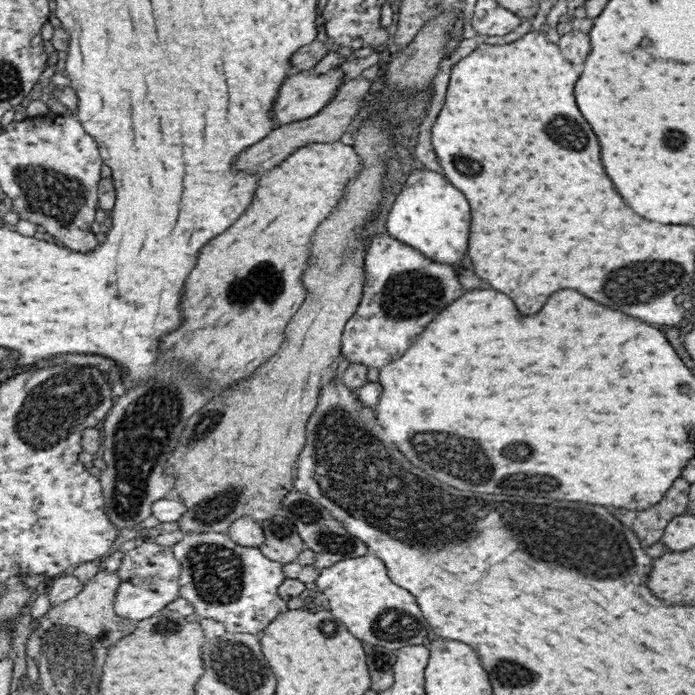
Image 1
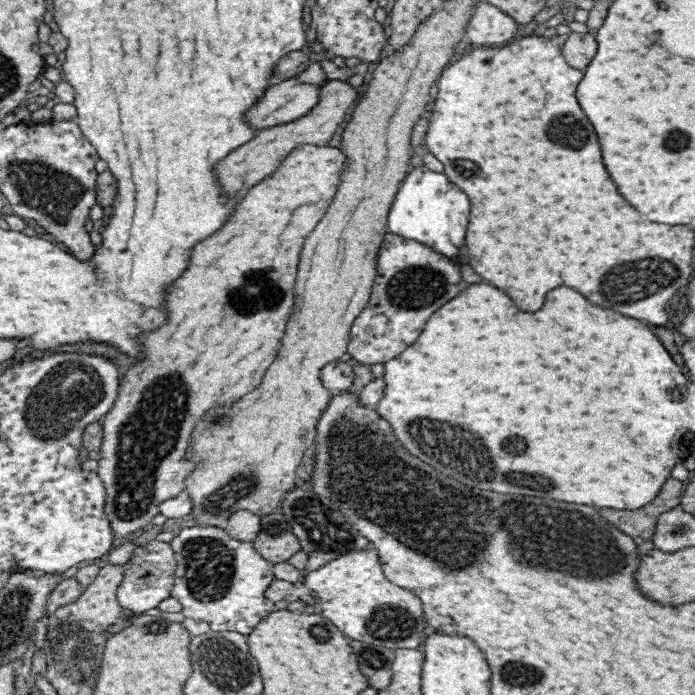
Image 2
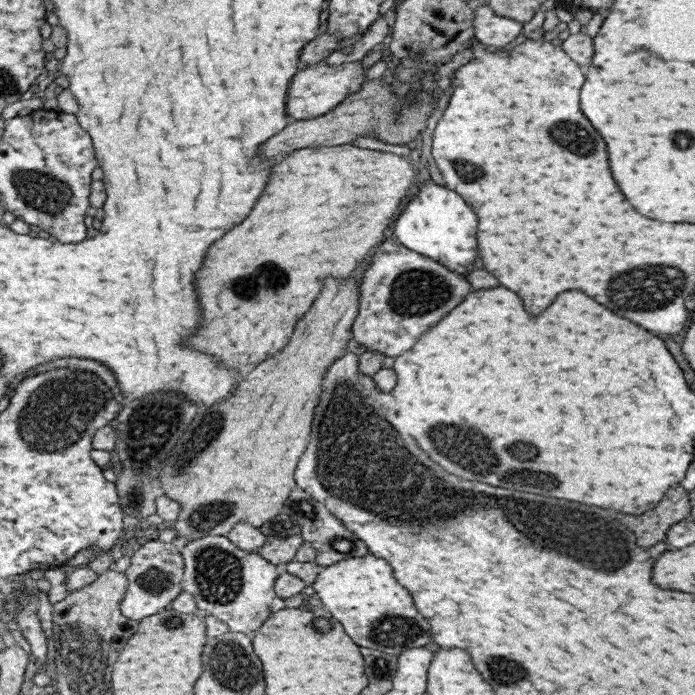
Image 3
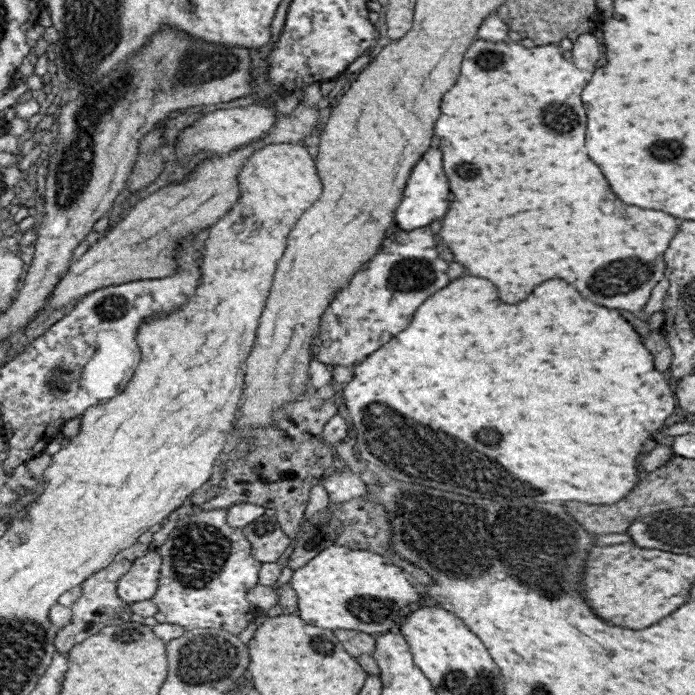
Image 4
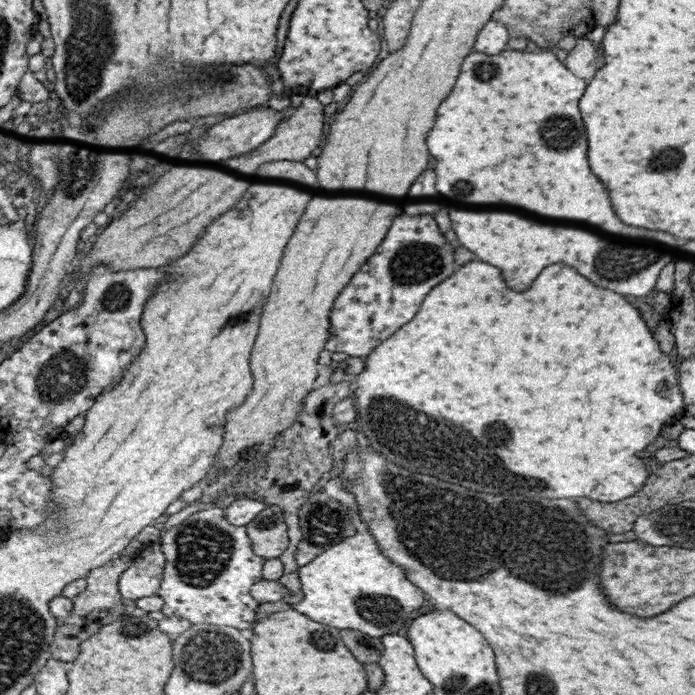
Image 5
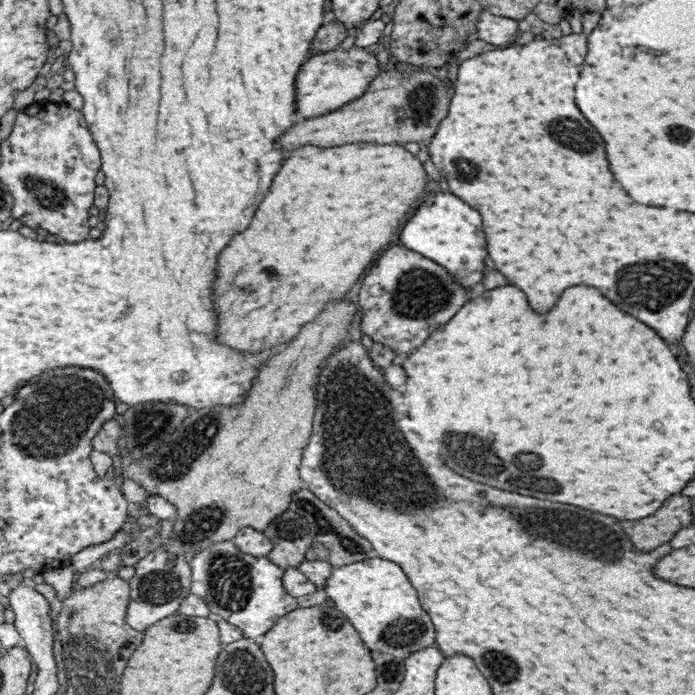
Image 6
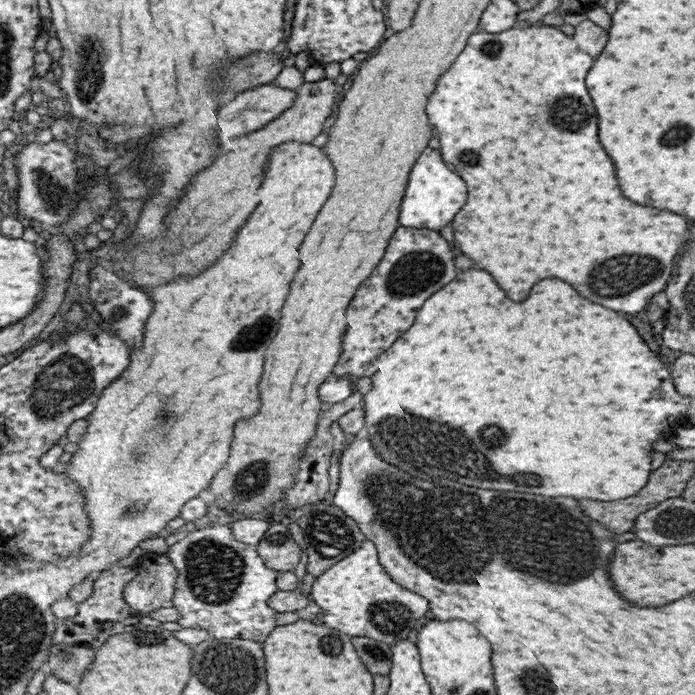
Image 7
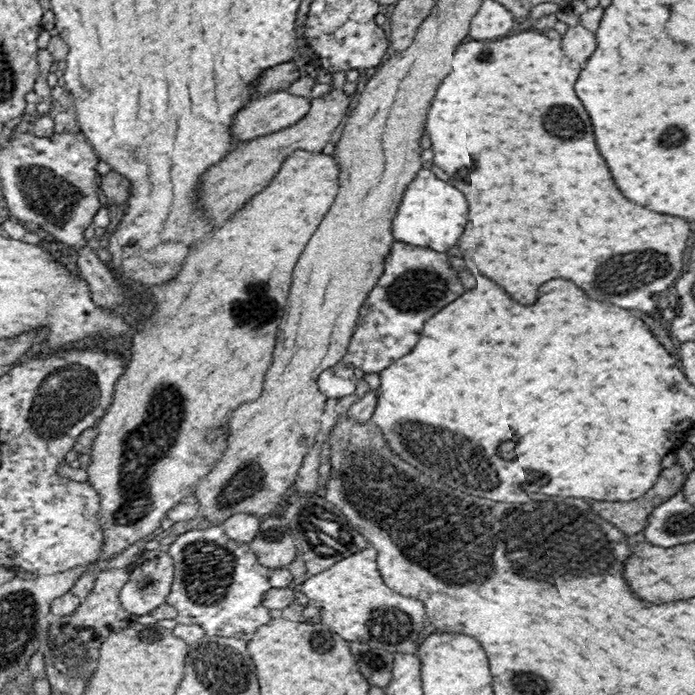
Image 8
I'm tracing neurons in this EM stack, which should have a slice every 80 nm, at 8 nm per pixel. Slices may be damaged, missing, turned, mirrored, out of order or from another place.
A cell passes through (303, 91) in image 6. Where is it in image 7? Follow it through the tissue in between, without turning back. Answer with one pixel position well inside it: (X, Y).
(251, 110)

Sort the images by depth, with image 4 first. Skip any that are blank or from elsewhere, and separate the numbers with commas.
4, 5, 7, 8, 2, 1, 3, 6

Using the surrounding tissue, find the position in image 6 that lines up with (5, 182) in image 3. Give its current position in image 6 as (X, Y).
(10, 182)

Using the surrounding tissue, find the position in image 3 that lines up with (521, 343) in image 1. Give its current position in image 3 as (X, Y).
(524, 340)

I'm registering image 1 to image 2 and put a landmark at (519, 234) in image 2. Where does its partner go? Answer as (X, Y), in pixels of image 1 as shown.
(516, 234)

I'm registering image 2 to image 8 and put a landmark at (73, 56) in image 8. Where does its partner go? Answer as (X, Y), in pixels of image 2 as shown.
(71, 50)

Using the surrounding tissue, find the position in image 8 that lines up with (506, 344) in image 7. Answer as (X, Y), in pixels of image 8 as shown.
(509, 345)

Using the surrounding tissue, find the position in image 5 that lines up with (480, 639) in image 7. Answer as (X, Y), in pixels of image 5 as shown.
(479, 637)

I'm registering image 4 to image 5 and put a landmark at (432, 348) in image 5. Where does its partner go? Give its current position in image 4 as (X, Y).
(429, 359)

